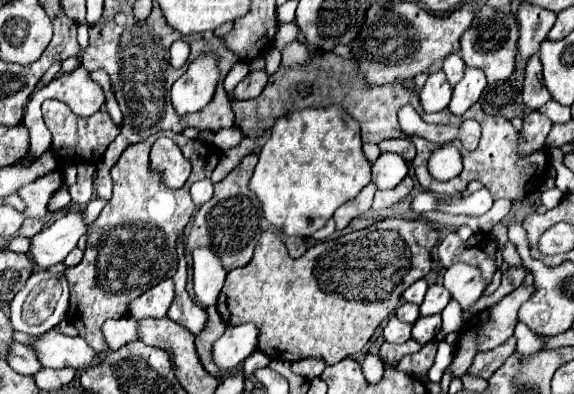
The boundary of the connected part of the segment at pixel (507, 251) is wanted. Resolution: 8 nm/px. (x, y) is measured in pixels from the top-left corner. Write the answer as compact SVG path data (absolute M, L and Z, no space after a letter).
M508 241L502 249L503 260L510 266L522 266L523 262L516 252L514 244Z

